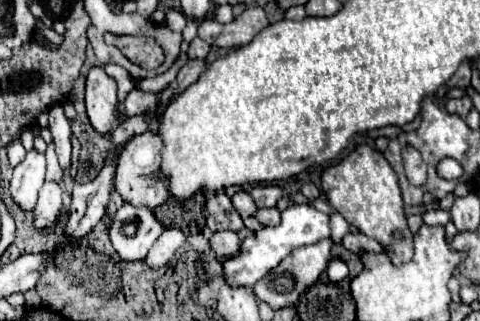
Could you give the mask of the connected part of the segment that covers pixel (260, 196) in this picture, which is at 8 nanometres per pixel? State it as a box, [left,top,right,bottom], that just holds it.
[251,185,281,207]

